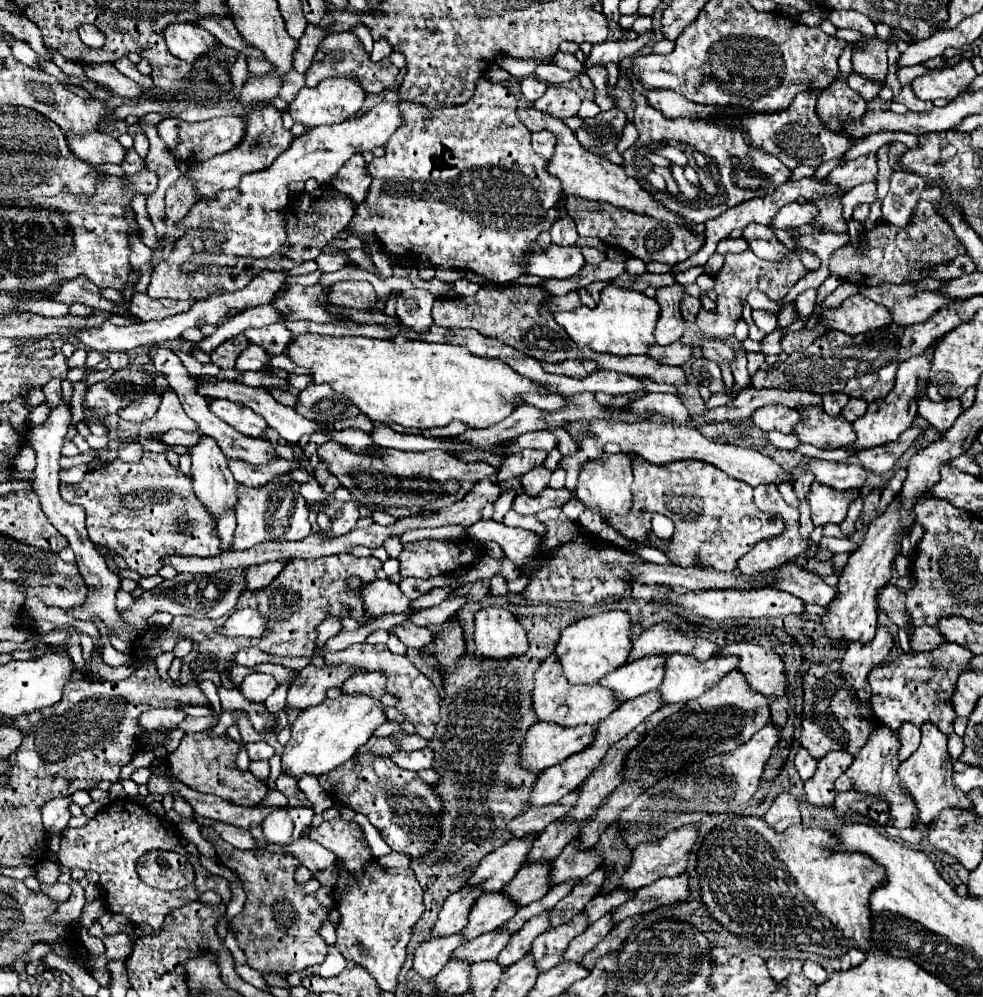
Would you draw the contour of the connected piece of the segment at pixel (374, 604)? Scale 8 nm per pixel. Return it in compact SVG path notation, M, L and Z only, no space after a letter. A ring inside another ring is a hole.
M376 579L366 585L366 593L362 593L362 601L370 615L384 613L410 613L412 601L400 591L398 583L390 579Z

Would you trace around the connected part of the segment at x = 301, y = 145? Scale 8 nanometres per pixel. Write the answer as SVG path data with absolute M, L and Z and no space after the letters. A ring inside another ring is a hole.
M378 103L368 113L346 119L338 125L314 127L302 133L292 141L292 145L270 165L270 169L262 169L258 173L250 173L250 177L242 177L238 189L230 189L220 193L214 201L198 201L184 217L182 225L178 225L178 237L184 237L192 227L214 229L224 235L222 255L244 255L244 257L270 257L276 253L284 241L286 231L282 217L278 213L288 205L288 187L292 183L302 183L314 177L318 183L330 183L332 177L340 171L340 167L356 153L372 151L376 147L386 147L390 135L394 135L404 125L402 111L396 103Z

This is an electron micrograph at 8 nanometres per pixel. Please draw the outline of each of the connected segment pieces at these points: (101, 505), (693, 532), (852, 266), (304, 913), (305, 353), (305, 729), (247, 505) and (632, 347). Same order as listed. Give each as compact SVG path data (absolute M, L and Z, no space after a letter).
M144 451L138 463L122 463L120 459L104 463L102 467L88 471L86 477L76 485L64 485L62 499L68 503L82 505L86 509L86 529L96 545L106 545L114 553L122 555L126 565L140 573L142 577L156 575L160 569L160 559L164 555L200 555L214 557L220 549L220 537L216 533L216 521L212 513L198 501L192 489L192 477L184 475L180 467L168 463L164 453Z
M634 452L626 453L632 457L634 471L632 511L628 517L618 517L618 521L608 523L626 539L646 543L644 537L650 531L652 513L676 513L674 537L664 545L664 553L672 563L688 567L694 565L694 555L698 555L702 565L730 573L736 569L736 561L746 555L756 541L782 533L782 521L778 517L756 509L752 487L714 469L714 465L694 459L654 465Z
M924 199L918 201L912 221L906 227L878 223L874 225L872 231L868 231L866 243L868 243L866 255L854 253L854 245L844 245L838 251L834 251L830 259L830 273L862 287L882 285L882 283L900 285L900 283L912 283L916 279L924 279L924 275L920 273L922 267L934 263L948 263L966 251L962 249L962 243L954 237L950 225L946 225L946 219L938 215L936 209Z
M202 825L200 833L214 845L218 859L226 861L226 867L240 877L248 895L244 911L232 921L232 929L236 931L240 949L248 957L248 965L256 971L272 971L286 977L294 971L322 963L328 953L328 945L318 935L318 929L326 919L328 909L322 907L314 895L304 895L294 885L292 875L298 859L292 853L270 853L266 849L238 851L230 847L230 843L226 843L212 825Z
M302 333L290 339L284 353L296 365L306 367L314 383L328 383L336 393L350 399L372 421L376 423L396 421L402 427L418 427L418 429L444 427L456 419L474 429L484 429L506 419L512 413L516 395L522 395L526 391L538 391L536 383L524 379L506 363L476 357L468 349L448 343L426 343L418 339L394 343L372 337L352 337L352 335L334 337L334 335Z
M342 695L340 699L326 699L316 707L304 709L292 723L292 737L284 745L282 771L294 779L304 775L326 775L354 755L358 745L364 745L372 731L386 721L380 701L366 695Z
M286 473L262 487L246 487L240 483L236 495L238 495L238 505L236 505L238 527L234 531L232 551L242 551L270 539L298 541L310 533L310 521L308 521L310 511L306 507L304 497L300 495L300 483L288 479Z
M610 285L600 291L600 303L596 307L582 305L574 311L556 313L554 319L566 329L566 333L578 347L590 345L598 353L628 357L628 355L644 355L648 353L650 345L656 343L654 329L660 319L660 307L656 299L646 297L644 293L632 289L618 289Z

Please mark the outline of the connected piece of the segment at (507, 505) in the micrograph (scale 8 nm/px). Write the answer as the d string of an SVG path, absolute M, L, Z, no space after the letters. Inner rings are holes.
M512 490L505 491L494 503L494 513L492 519L496 522L502 522L503 517L512 508L515 493Z

